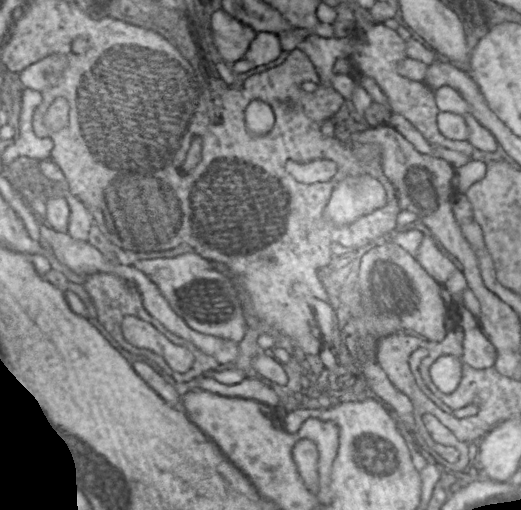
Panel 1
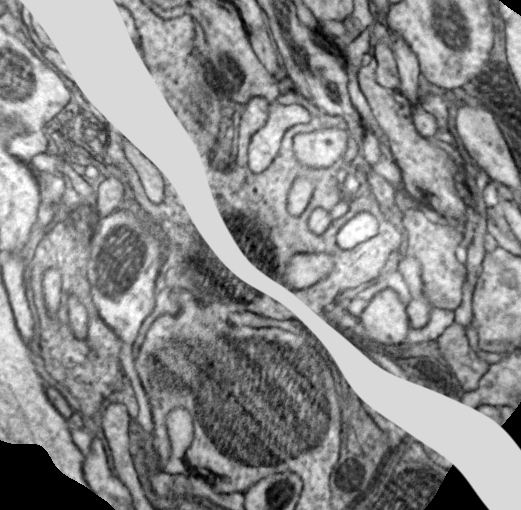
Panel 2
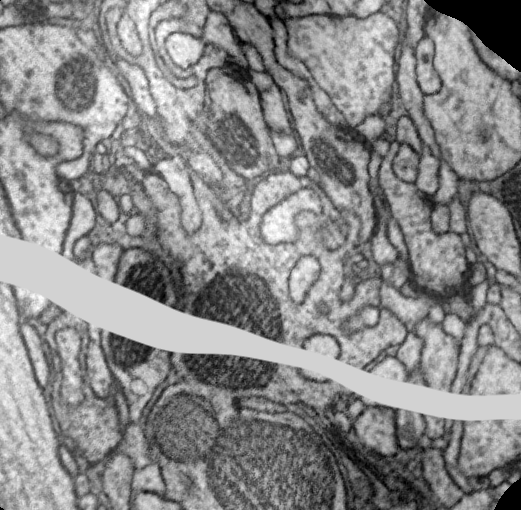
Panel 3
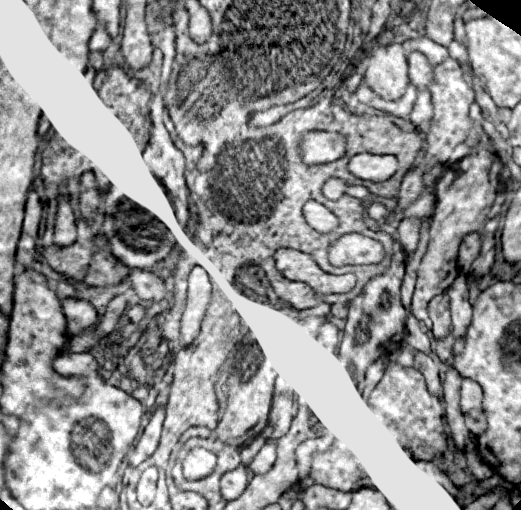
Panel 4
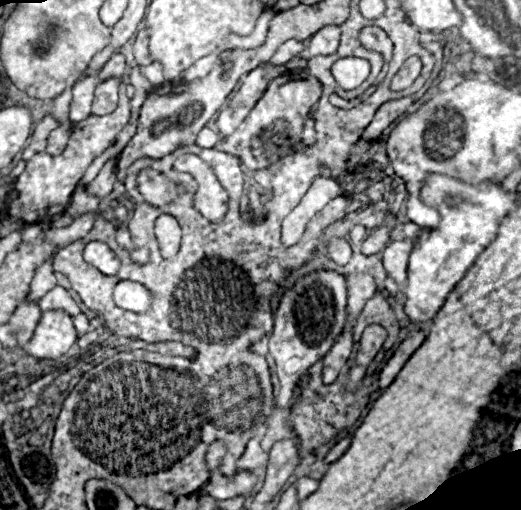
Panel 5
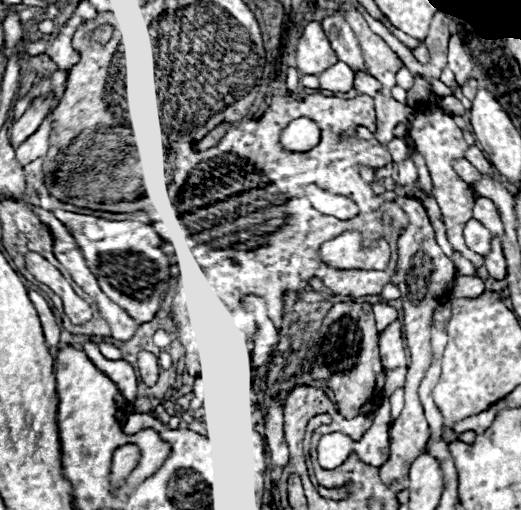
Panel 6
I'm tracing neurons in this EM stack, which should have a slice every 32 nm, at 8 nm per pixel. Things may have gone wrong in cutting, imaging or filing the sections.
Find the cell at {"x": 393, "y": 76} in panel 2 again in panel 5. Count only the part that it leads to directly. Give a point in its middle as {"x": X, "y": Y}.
{"x": 106, "y": 99}

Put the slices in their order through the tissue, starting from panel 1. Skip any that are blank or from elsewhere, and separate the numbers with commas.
1, 6, 3, 5, 4, 2

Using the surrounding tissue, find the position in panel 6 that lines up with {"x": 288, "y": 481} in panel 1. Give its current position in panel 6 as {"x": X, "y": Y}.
{"x": 95, "y": 473}

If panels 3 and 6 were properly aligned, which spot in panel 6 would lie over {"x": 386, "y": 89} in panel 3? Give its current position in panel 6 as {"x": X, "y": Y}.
{"x": 501, "y": 312}

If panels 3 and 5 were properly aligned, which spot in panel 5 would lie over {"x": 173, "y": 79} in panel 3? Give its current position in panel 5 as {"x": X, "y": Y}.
{"x": 352, "y": 103}

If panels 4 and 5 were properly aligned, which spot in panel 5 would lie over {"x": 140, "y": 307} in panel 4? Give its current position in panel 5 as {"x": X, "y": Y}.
{"x": 352, "y": 235}

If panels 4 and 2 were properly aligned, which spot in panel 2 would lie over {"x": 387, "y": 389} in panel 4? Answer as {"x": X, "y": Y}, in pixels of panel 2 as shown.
{"x": 315, "y": 2}

